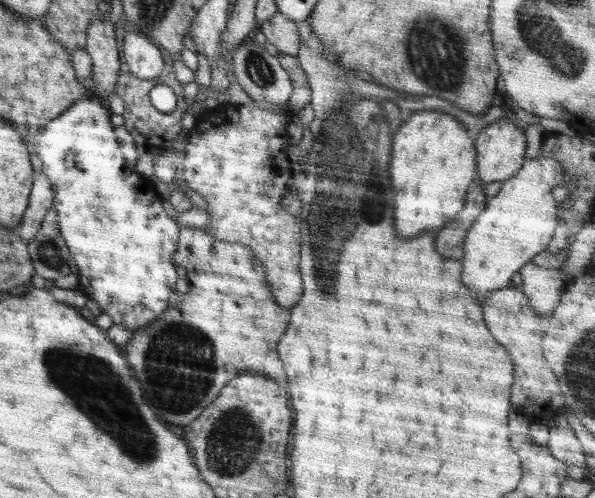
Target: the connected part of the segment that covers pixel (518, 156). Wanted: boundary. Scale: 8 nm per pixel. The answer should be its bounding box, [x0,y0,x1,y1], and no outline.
[474,118,527,189]

